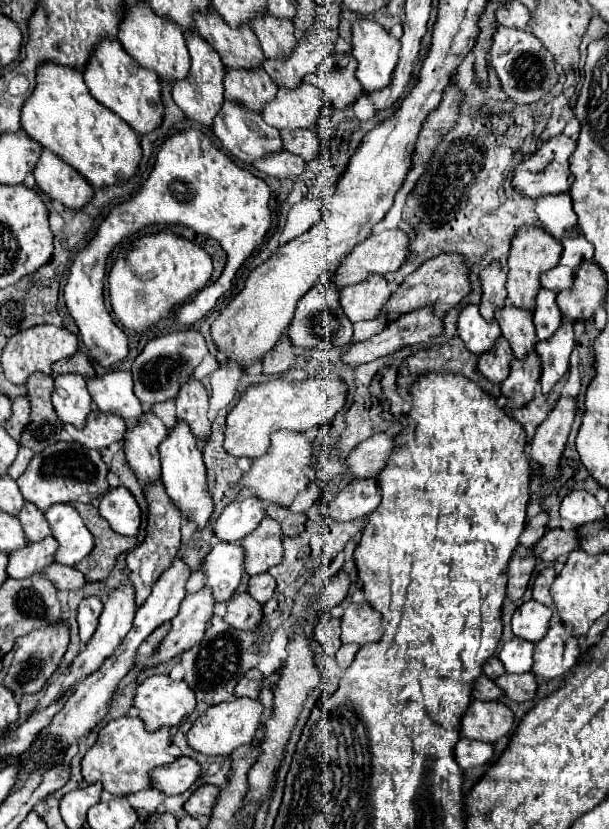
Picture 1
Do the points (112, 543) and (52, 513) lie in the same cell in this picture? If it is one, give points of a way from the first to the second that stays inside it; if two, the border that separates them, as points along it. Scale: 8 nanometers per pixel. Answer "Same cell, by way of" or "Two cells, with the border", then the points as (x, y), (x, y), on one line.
Two cells, with the border (69, 503), (79, 512), (94, 540), (93, 551), (88, 556), (85, 556), (84, 560), (77, 562), (73, 566)

